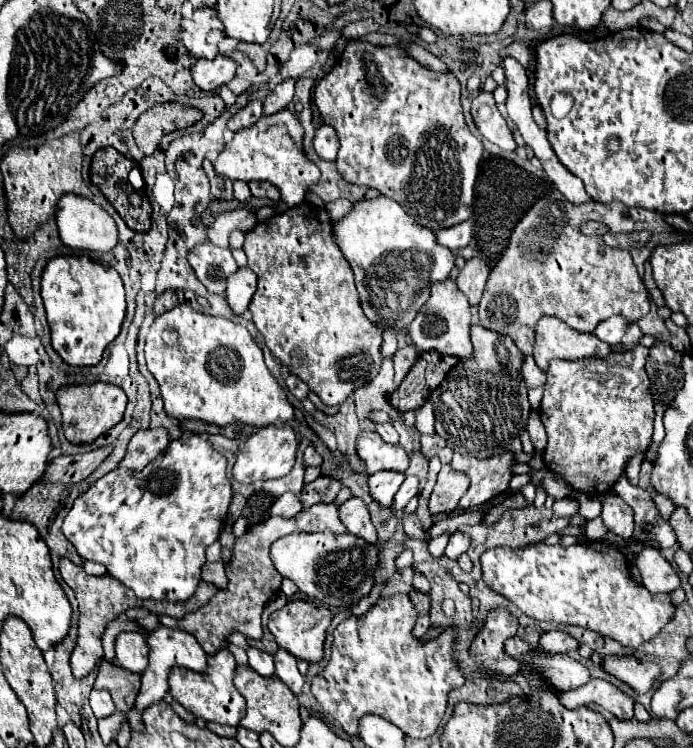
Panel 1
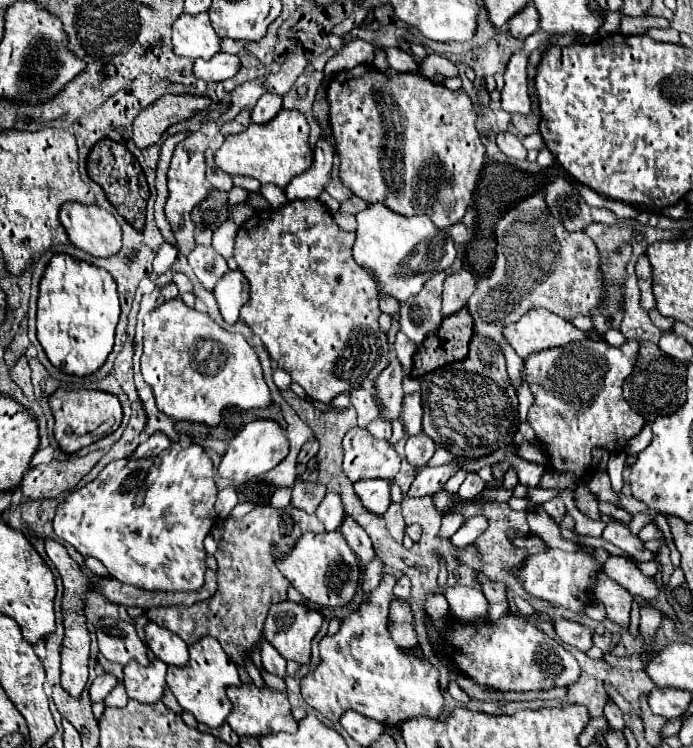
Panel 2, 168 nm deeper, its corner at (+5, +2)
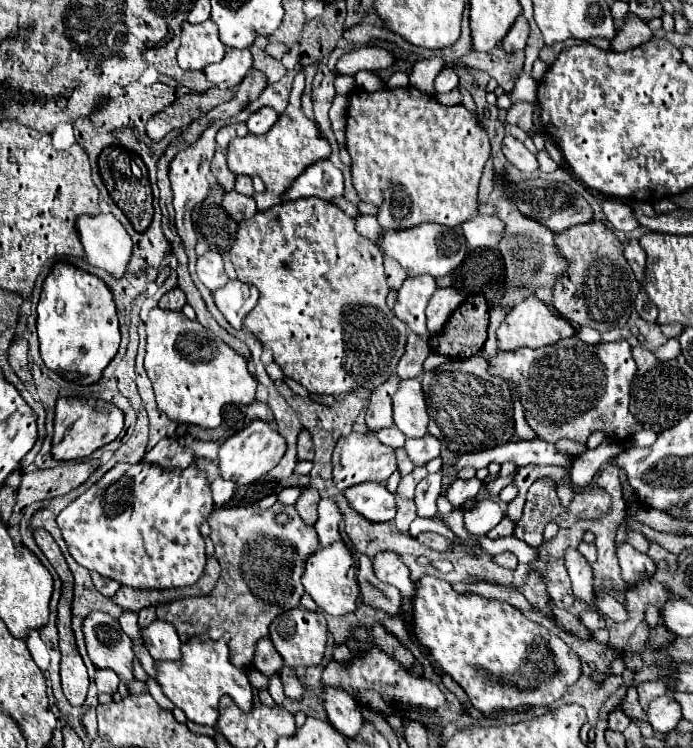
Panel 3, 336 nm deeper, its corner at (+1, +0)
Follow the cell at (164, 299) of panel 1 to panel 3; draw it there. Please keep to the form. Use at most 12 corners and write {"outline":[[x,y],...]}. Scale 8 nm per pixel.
{"outline":[[181,288],[169,290],[161,298],[161,308],[181,310],[185,292]]}

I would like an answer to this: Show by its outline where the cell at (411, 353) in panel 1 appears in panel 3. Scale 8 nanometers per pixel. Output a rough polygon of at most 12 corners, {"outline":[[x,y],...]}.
{"outline":[[397,374],[375,388],[367,408],[371,430],[393,426]]}

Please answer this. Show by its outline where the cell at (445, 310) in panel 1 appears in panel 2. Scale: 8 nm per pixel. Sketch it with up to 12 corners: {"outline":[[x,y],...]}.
{"outline":[[445,272],[401,304],[401,332],[417,346],[437,332]]}

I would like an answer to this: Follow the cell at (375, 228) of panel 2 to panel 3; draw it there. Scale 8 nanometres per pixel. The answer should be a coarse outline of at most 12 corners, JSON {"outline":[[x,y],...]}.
{"outline":[[461,228],[381,230],[375,242],[409,278],[451,274],[465,258]]}

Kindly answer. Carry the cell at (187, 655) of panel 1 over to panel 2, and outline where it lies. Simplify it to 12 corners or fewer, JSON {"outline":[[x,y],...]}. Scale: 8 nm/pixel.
{"outline":[[145,626],[149,650],[165,664],[187,664],[187,644],[177,634]]}

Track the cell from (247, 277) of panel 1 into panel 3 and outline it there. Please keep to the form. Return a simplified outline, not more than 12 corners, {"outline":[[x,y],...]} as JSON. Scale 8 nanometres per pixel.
{"outline":[[241,280],[213,292],[227,322],[243,328],[255,308],[257,288]]}

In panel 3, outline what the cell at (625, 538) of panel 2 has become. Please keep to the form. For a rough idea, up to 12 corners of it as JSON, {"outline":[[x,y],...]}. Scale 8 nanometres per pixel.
{"outline":[[629,542],[617,546],[623,580],[633,588],[655,574],[653,560]]}

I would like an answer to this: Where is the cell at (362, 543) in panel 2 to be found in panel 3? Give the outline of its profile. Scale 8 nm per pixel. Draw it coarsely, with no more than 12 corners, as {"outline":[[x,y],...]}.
{"outline":[[367,554],[357,570],[363,602],[395,614],[401,592],[383,584],[373,574]]}

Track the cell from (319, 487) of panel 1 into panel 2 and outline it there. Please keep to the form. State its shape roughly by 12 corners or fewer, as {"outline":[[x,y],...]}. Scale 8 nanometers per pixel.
{"outline":[[295,482],[291,504],[315,514],[325,496],[321,484]]}

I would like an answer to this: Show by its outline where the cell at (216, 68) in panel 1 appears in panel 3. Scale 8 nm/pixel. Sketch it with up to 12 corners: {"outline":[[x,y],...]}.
{"outline":[[229,48],[203,72],[217,88],[235,88],[251,70],[247,48]]}

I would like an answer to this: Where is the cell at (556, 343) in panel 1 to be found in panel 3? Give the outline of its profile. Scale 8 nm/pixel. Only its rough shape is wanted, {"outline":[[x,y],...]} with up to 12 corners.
{"outline":[[537,296],[497,328],[499,348],[541,348],[575,336]]}

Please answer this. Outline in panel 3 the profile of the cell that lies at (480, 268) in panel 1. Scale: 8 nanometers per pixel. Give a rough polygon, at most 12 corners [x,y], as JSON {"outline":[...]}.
{"outline":[[439,288],[427,306],[427,328],[439,332],[465,296]]}

